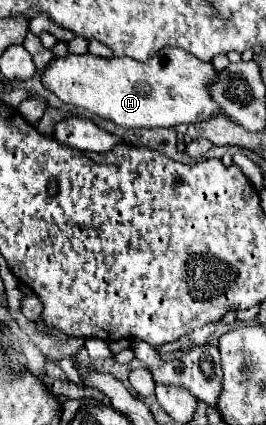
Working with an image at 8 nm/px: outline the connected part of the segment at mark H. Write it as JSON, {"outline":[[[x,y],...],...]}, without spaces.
{"outline":[[[163,48],[145,62],[127,56],[101,58],[89,52],[67,54],[53,58],[41,74],[43,86],[63,104],[87,110],[121,128],[167,128],[185,122],[203,122],[219,110],[207,92],[207,84],[213,80],[215,70],[209,62],[201,62],[179,48]]]}

